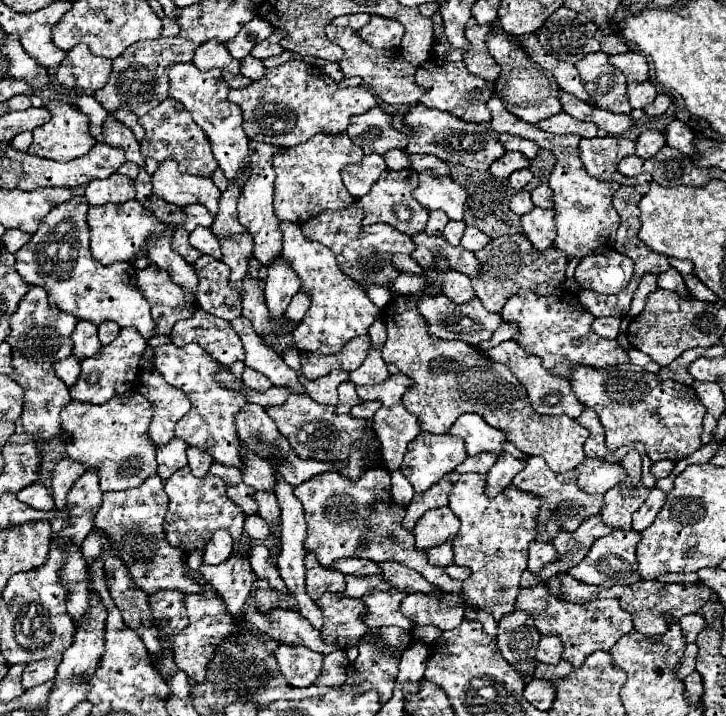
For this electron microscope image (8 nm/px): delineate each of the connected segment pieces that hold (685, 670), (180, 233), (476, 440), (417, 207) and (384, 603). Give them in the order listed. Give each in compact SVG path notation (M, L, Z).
M687 644L685 652L683 652L683 658L681 658L681 668L677 672L677 676L683 680L685 676L689 676L693 670L695 670L695 654L697 654L697 644Z
M181 226L175 228L175 234L173 234L173 250L179 252L189 264L193 264L193 260L201 256L201 252L189 244L189 234Z
M463 414L453 428L449 430L453 436L461 436L467 444L467 454L475 456L481 452L493 452L497 456L503 454L505 434L497 428L489 426L481 416L477 414Z
M385 170L381 174L381 178L373 184L373 190L367 196L361 196L357 200L357 204L361 204L361 208L365 208L365 218L363 224L375 224L375 222L385 222L389 226L393 226L395 230L403 232L403 234L417 234L425 230L425 220L429 216L427 208L423 208L415 198L413 198L413 190L417 188L417 172L415 170Z
M391 588L387 592L371 592L369 596L363 596L361 600L367 606L369 616L365 616L365 624L369 628L381 628L381 626L399 626L405 630L411 630L415 624L411 618L407 618L401 612L401 600L409 592Z

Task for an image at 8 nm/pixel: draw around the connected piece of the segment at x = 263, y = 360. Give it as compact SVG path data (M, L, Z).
M237 316L235 320L231 320L231 328L239 334L243 342L247 366L265 374L275 386L287 386L287 388L305 392L305 388L301 388L297 380L297 374L283 364L283 358L277 358L277 354L273 354L273 350L267 348L265 342L261 342L261 338L251 330L253 326L249 324L247 318Z

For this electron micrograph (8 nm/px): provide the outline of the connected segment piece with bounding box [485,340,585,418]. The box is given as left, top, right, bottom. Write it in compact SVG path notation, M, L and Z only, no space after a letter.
M513 340L501 342L499 346L495 346L489 352L485 352L485 356L491 358L493 362L501 362L501 364L509 366L509 370L515 374L515 378L527 390L529 402L531 402L531 406L533 406L535 412L539 412L539 414L551 414L551 416L565 414L569 418L577 418L583 412L585 406L573 394L571 384L567 380L557 380L557 376L549 376L549 372L545 372L545 368L541 368L541 360L537 360L537 356L525 356L521 352L521 348L517 348L517 344L513 344Z

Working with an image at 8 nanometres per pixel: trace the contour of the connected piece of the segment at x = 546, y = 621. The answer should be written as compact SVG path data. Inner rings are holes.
M537 584L531 588L521 588L515 608L533 616L533 622L535 622L535 628L539 634L559 636L559 640L565 648L563 658L569 664L573 664L575 668L579 668L591 652L597 652L597 650L607 652L609 648L613 648L613 644L621 636L625 636L625 632L629 632L633 628L633 620L631 620L629 612L625 612L617 600L595 600L593 604L573 604L573 602L549 596L549 592L543 584Z

